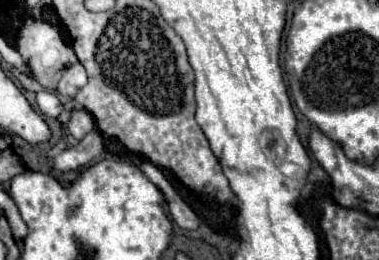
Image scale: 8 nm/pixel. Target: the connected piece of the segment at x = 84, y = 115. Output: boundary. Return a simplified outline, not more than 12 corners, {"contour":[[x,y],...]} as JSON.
{"contour":[[77,109],[69,121],[69,133],[81,139],[95,127],[85,109]]}

